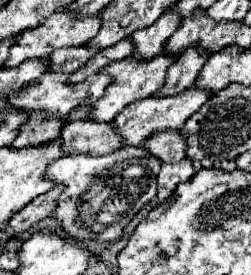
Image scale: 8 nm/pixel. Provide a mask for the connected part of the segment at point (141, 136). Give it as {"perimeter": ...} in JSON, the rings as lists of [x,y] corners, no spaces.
{"perimeter":[[[185,89],[183,93],[175,95],[175,97],[147,97],[141,101],[131,103],[129,107],[125,107],[115,119],[113,119],[113,127],[119,133],[119,137],[123,139],[123,145],[127,147],[139,147],[147,137],[151,137],[151,133],[161,133],[163,129],[181,129],[185,125],[185,121],[209,99],[209,93],[203,89]]]}

